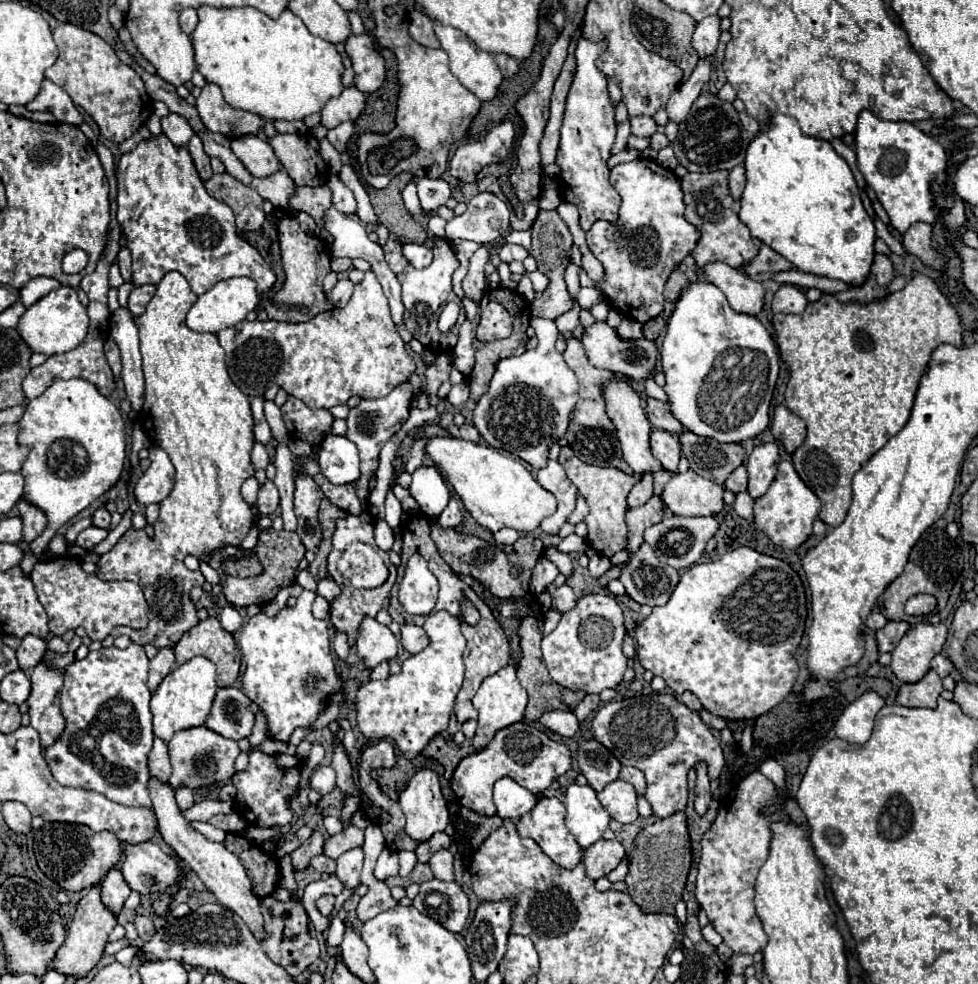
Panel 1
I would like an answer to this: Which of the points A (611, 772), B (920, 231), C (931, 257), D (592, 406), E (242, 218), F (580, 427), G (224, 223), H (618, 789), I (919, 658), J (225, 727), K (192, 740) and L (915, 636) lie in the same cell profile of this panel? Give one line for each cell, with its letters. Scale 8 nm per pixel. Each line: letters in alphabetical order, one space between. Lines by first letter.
A
B C
D F
E
G
H
I L
J
K

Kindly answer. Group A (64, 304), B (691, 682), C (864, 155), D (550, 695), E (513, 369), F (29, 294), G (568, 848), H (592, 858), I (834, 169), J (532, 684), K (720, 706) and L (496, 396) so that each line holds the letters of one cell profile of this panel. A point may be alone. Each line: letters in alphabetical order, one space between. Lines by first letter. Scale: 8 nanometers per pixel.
A
B K
C
D J
E L
F
G
H
I

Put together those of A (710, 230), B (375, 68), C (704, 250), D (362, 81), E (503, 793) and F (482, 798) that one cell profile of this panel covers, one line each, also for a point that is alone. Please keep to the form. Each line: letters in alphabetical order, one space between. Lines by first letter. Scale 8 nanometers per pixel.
A C
B D
E
F

